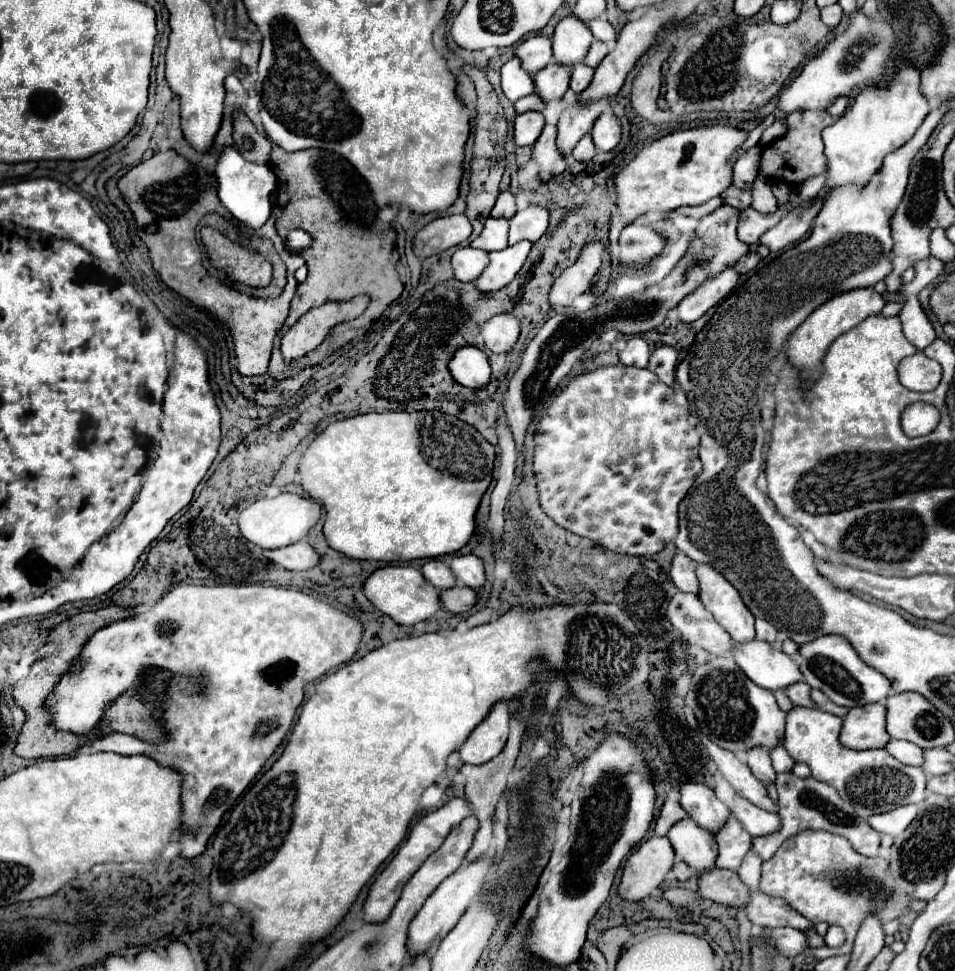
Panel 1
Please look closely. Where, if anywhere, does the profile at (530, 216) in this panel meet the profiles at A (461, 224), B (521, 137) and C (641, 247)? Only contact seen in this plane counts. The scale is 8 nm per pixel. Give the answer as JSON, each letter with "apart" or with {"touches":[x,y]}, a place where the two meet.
{"A":"apart","B":"apart","C":"apart"}

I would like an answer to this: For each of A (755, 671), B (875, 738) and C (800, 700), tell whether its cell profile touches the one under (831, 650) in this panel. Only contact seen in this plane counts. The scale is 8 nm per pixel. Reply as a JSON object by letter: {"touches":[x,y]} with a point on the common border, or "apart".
{"A":{"touches":[799,668]},"B":{"touches":[866,704]},"C":{"touches":[807,683]}}

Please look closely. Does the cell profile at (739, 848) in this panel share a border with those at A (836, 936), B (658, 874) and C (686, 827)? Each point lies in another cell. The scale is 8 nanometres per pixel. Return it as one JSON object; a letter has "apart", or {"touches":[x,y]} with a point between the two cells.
{"A":"apart","B":"apart","C":{"touches":[718,850]}}

